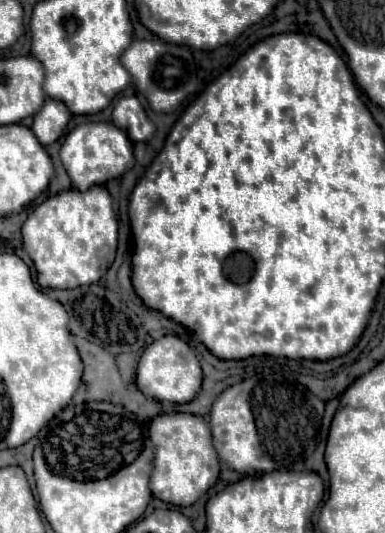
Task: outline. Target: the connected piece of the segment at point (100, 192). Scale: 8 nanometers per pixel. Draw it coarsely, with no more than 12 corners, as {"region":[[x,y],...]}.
{"region":[[104,186],[46,198],[22,240],[42,288],[96,284],[116,254]]}

